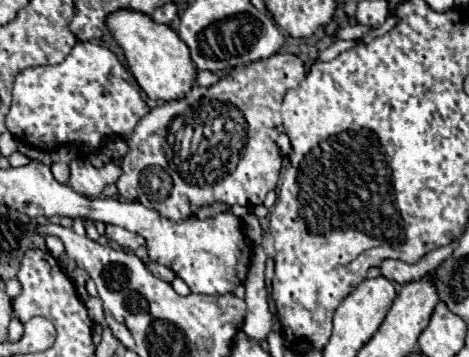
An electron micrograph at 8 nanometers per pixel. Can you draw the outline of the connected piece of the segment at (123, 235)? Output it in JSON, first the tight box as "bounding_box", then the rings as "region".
{"bounding_box":[107,224,145,252],"region":[[[107,224],[107,238],[117,242],[125,250],[131,250],[131,252],[135,252],[139,246],[145,244],[143,236],[133,234],[133,232],[129,232],[129,230],[121,228],[121,226],[113,226],[113,224]]]}

